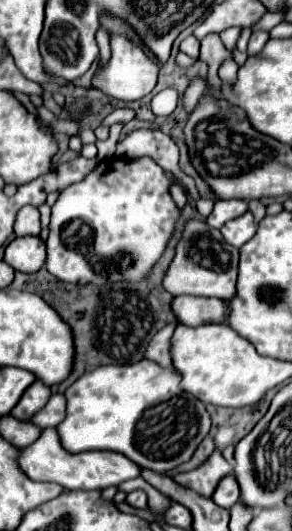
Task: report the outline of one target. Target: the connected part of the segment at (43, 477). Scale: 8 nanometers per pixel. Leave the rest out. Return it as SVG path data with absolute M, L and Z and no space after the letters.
M49 427L43 429L43 435L35 441L35 445L25 447L21 451L19 467L29 479L35 481L53 481L59 483L61 487L67 489L107 489L107 487L117 487L119 483L127 479L135 479L141 475L141 467L137 463L131 463L125 455L119 455L115 451L83 451L83 453L67 453L63 445L59 443L57 429Z

